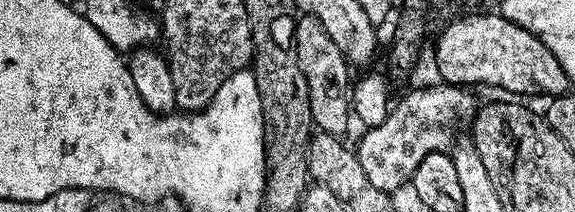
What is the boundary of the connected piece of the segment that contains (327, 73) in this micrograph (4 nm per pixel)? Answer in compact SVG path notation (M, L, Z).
M304 16L296 23L296 47L298 68L306 76L306 88L310 88L310 116L313 127L326 134L344 136L350 120L350 63L338 52L338 44L326 36L326 28L316 18Z

